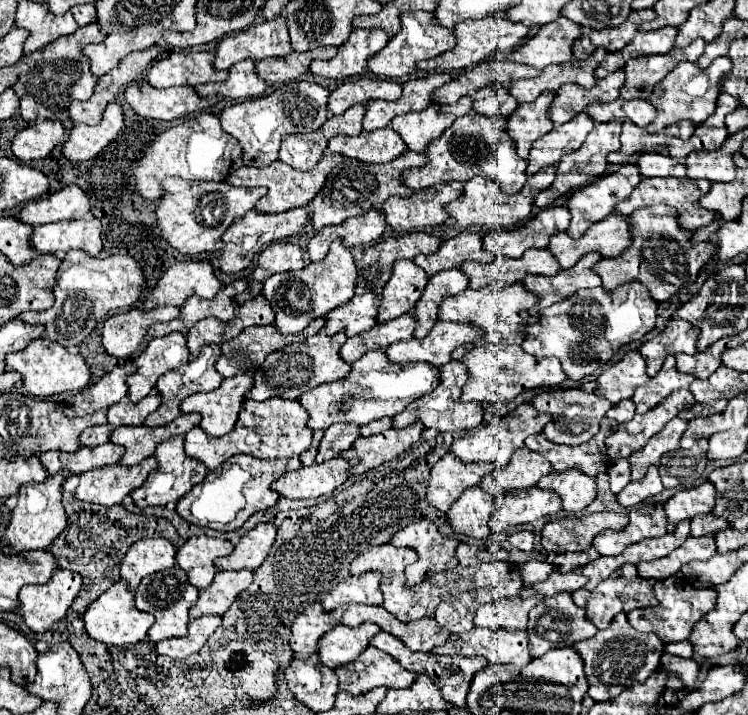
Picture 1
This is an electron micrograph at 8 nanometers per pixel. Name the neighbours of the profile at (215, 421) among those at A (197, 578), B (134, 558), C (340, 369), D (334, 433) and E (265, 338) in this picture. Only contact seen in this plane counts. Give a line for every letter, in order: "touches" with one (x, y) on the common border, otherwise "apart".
A: apart
B: apart
C: touches (251, 387)
D: apart
E: touches (237, 374)

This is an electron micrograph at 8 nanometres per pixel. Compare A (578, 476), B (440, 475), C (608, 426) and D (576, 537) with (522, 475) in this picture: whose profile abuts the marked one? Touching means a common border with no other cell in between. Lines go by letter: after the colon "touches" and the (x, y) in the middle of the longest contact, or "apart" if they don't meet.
A: touches (543, 475)
B: touches (483, 476)
C: touches (540, 454)
D: apart

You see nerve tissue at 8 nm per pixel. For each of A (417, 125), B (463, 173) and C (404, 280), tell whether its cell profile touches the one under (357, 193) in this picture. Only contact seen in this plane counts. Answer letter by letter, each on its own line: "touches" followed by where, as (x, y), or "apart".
A: touches (416, 151)
B: touches (413, 167)
C: apart

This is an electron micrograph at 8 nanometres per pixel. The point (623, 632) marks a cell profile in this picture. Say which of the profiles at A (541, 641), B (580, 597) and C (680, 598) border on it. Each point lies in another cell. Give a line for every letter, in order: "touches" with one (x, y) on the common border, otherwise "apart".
A: touches (586, 638)
B: touches (606, 627)
C: touches (645, 631)

